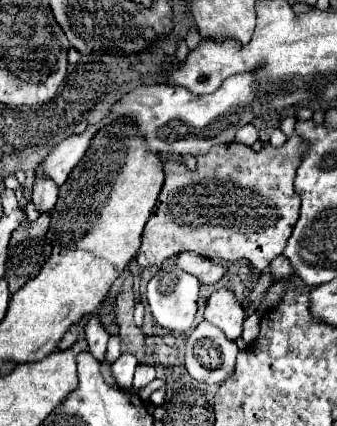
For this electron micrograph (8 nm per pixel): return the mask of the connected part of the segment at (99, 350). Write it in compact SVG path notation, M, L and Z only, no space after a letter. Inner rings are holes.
M93 317L93 319L87 323L87 327L85 327L85 339L87 339L87 345L89 345L91 355L93 355L97 361L103 361L109 335L107 335L107 331L103 329L103 325L99 323L97 317Z

